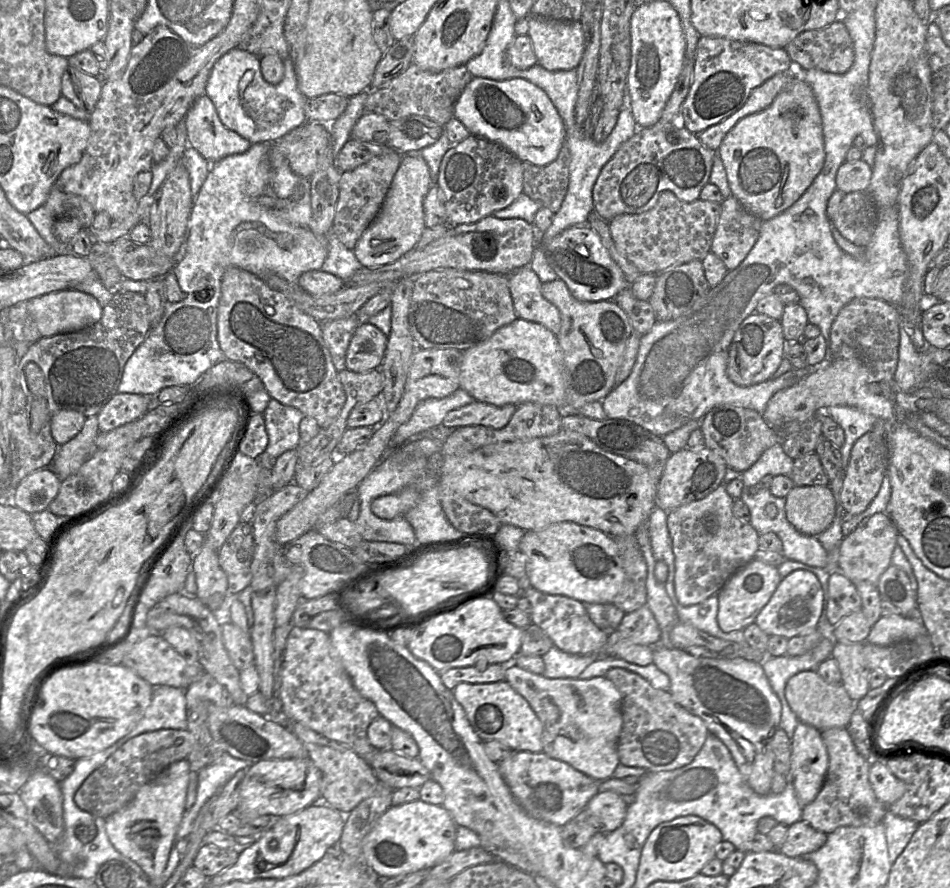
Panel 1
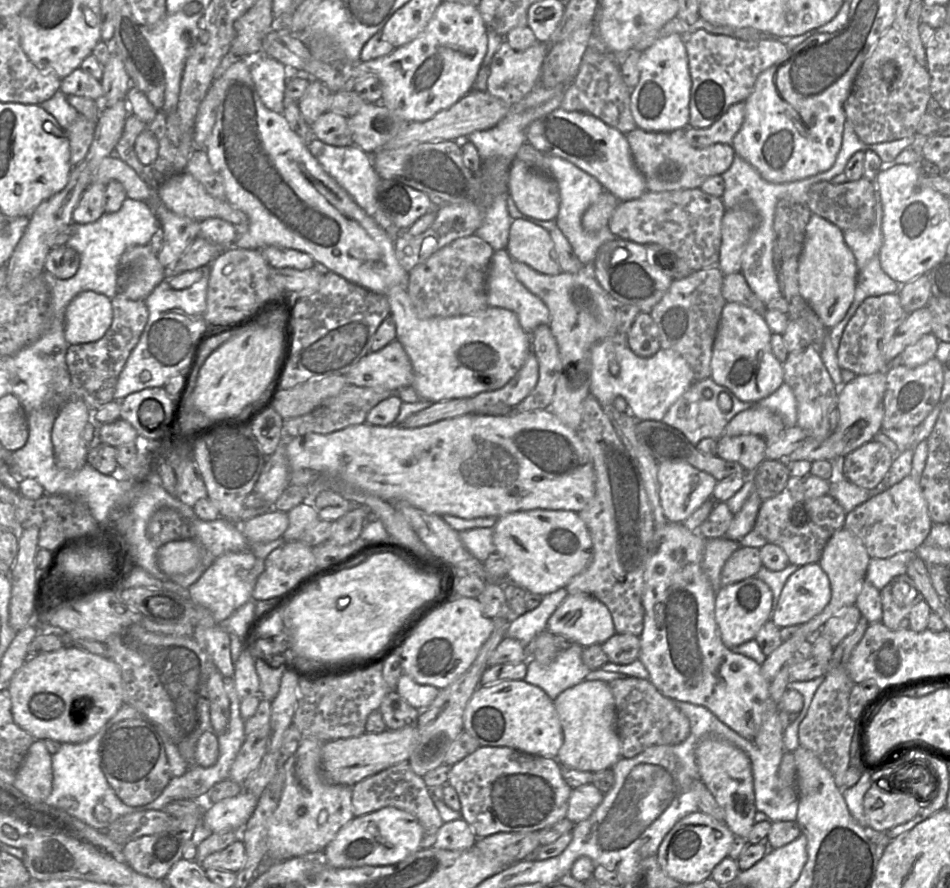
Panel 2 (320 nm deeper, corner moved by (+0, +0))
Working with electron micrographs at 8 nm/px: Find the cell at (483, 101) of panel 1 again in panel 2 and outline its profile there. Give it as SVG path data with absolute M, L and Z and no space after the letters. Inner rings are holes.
M559 107L533 121L526 130L526 140L537 150L564 158L594 176L620 201L639 198L647 191L645 178L634 162L626 134L591 114Z

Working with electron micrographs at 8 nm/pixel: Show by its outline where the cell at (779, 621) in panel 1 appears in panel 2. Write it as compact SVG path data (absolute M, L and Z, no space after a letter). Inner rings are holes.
M819 563L806 564L788 577L770 619L778 628L802 625L818 615L830 599L827 574Z

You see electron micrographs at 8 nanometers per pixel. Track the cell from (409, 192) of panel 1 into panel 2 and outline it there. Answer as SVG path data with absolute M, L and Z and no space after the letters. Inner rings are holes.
M393 286L385 295L390 306L390 316L396 325L396 340L403 345L412 364L414 380L411 386L421 400L440 402L498 390L517 374L531 351L531 336L523 331L516 313L511 310L487 307L469 315L421 319L413 309L405 286Z

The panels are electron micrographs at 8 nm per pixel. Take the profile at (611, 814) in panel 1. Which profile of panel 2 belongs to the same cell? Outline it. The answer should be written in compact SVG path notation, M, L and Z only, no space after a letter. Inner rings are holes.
M593 784L572 789L566 818L577 824L589 818L603 801L604 794Z

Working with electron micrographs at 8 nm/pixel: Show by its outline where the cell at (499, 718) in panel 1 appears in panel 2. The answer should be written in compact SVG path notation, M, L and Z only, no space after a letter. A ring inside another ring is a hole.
M524 679L479 685L465 706L463 730L480 746L509 747L546 758L556 759L564 742L554 701L542 689Z

